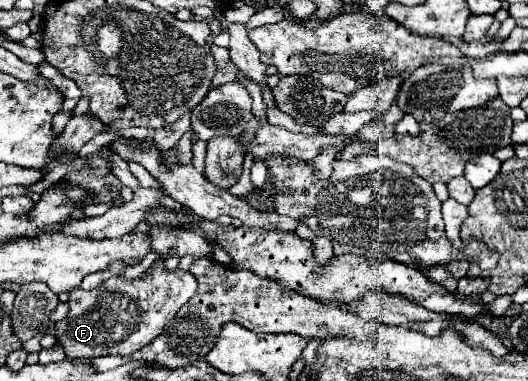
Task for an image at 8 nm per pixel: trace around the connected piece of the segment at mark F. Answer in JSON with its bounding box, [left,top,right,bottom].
[57,263,197,359]

